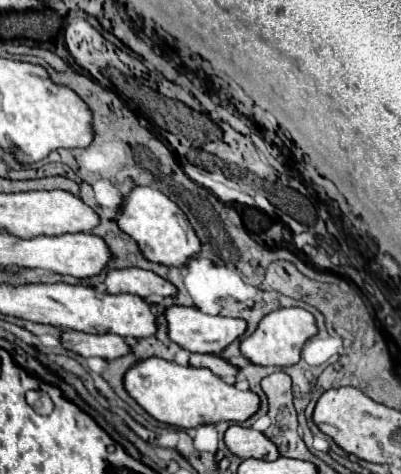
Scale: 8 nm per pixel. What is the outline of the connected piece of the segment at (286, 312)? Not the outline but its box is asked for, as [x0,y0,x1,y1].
[239,307,317,367]

